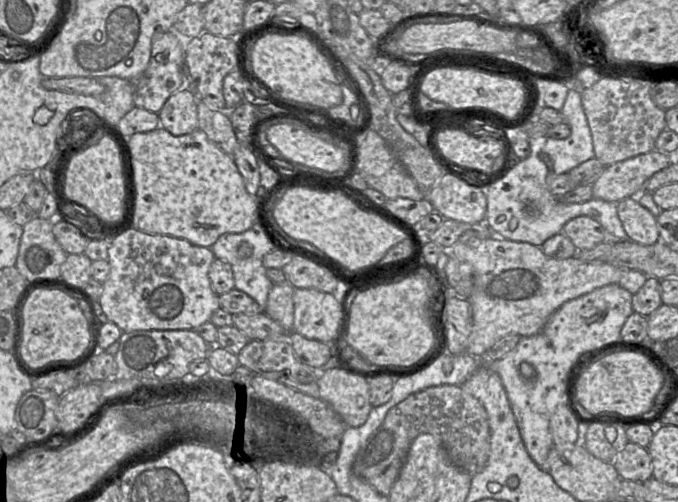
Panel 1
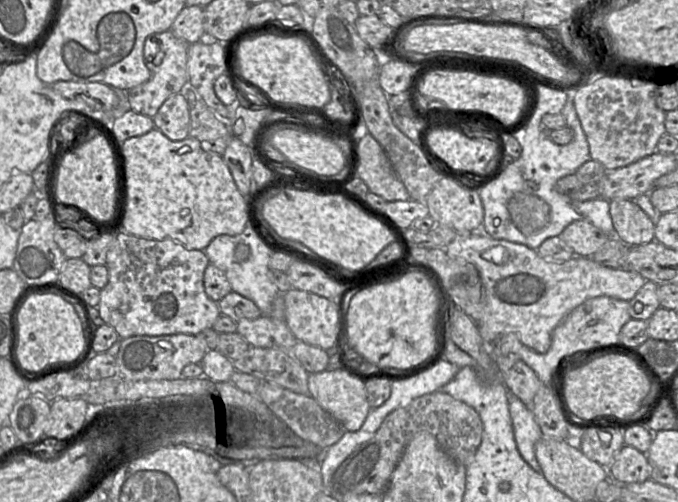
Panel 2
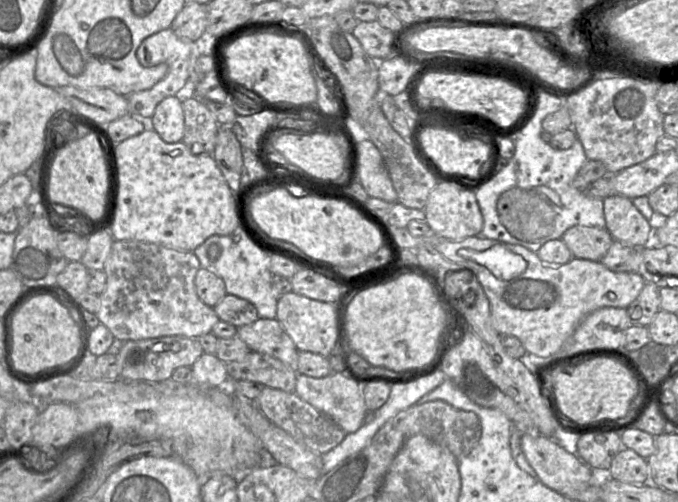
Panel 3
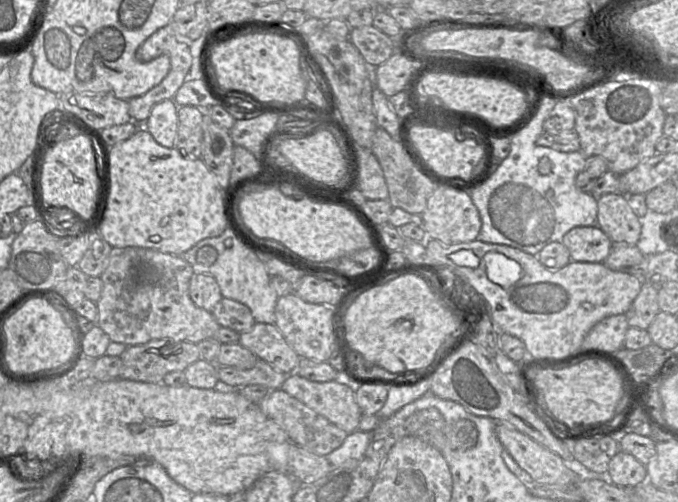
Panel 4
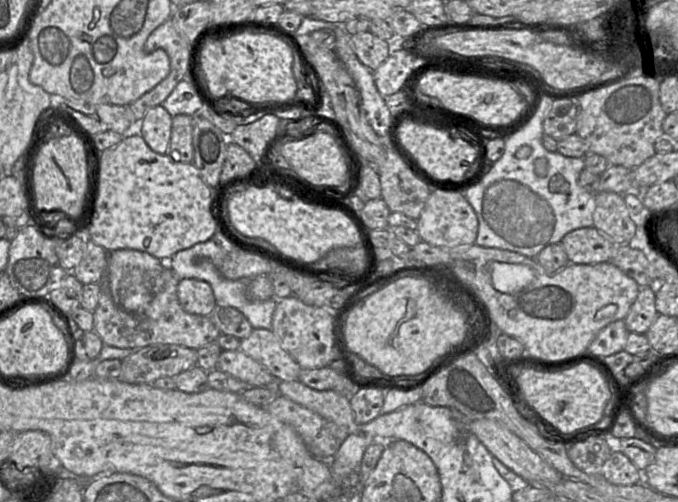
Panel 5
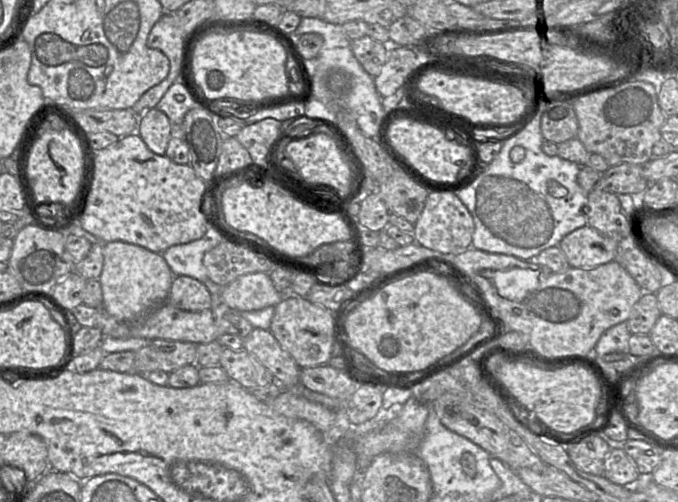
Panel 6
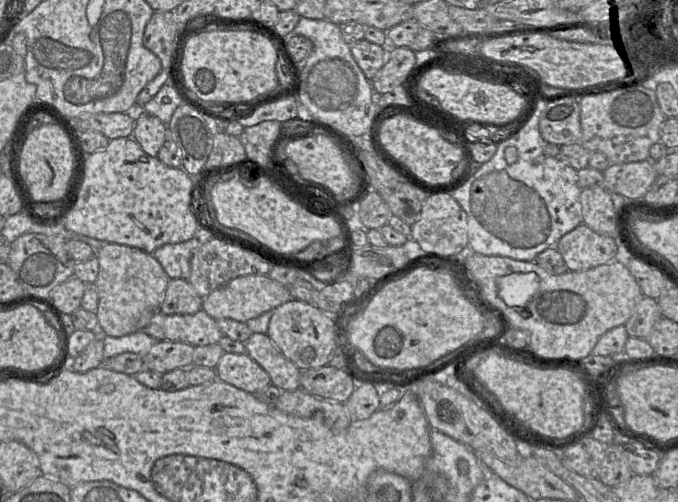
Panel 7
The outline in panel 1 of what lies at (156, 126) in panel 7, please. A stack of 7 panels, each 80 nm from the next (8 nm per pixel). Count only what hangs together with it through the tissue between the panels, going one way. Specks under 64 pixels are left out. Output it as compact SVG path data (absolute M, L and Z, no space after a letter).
M190 90L173 93L158 112L160 126L174 136L189 134L198 128L197 105L199 96Z

